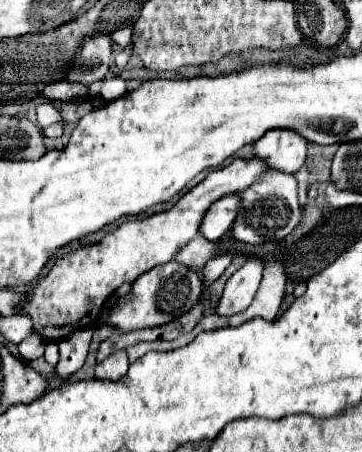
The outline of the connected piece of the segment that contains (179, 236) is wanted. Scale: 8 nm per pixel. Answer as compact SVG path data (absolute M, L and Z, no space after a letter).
M234 159L228 167L212 171L204 181L186 191L170 209L150 217L124 221L100 243L58 257L48 275L24 293L26 303L18 307L18 313L32 317L32 333L40 335L44 341L60 341L78 329L92 327L102 313L102 305L122 283L132 283L142 273L172 261L178 249L200 233L200 221L212 201L250 187L266 171L268 167L260 159Z

